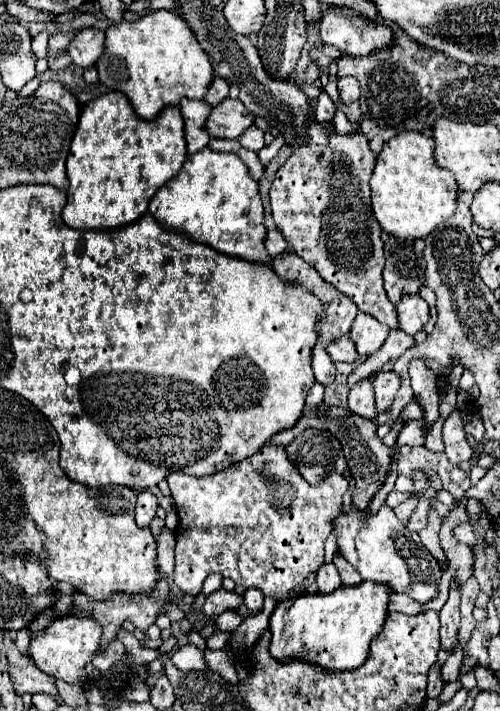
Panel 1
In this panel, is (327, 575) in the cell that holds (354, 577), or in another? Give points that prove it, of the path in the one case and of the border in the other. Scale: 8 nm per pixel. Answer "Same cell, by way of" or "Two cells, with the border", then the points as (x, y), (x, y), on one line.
Two cells, with the border (333, 563), (336, 566), (338, 573), (340, 574), (343, 586)

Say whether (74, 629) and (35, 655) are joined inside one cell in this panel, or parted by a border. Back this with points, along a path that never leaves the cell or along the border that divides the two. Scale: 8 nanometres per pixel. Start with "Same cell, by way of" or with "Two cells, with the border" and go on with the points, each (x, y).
Same cell, by way of (56, 643)

